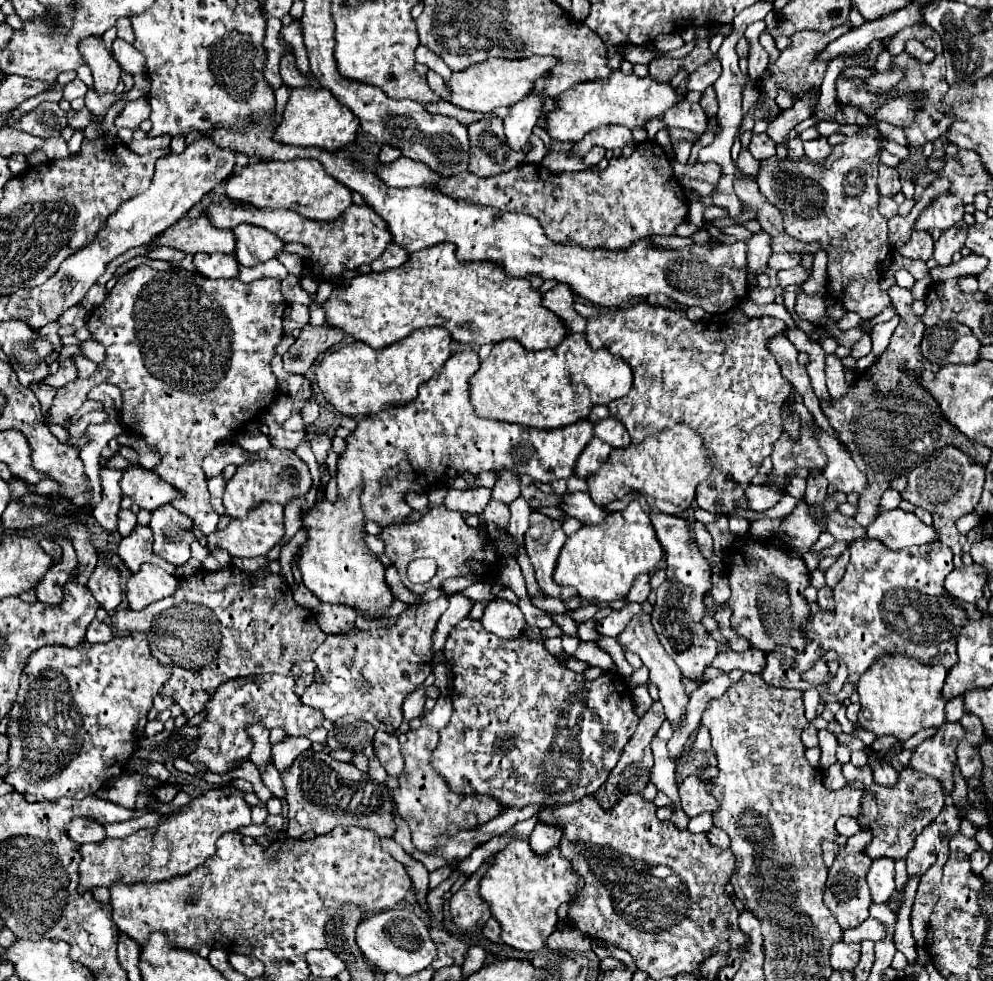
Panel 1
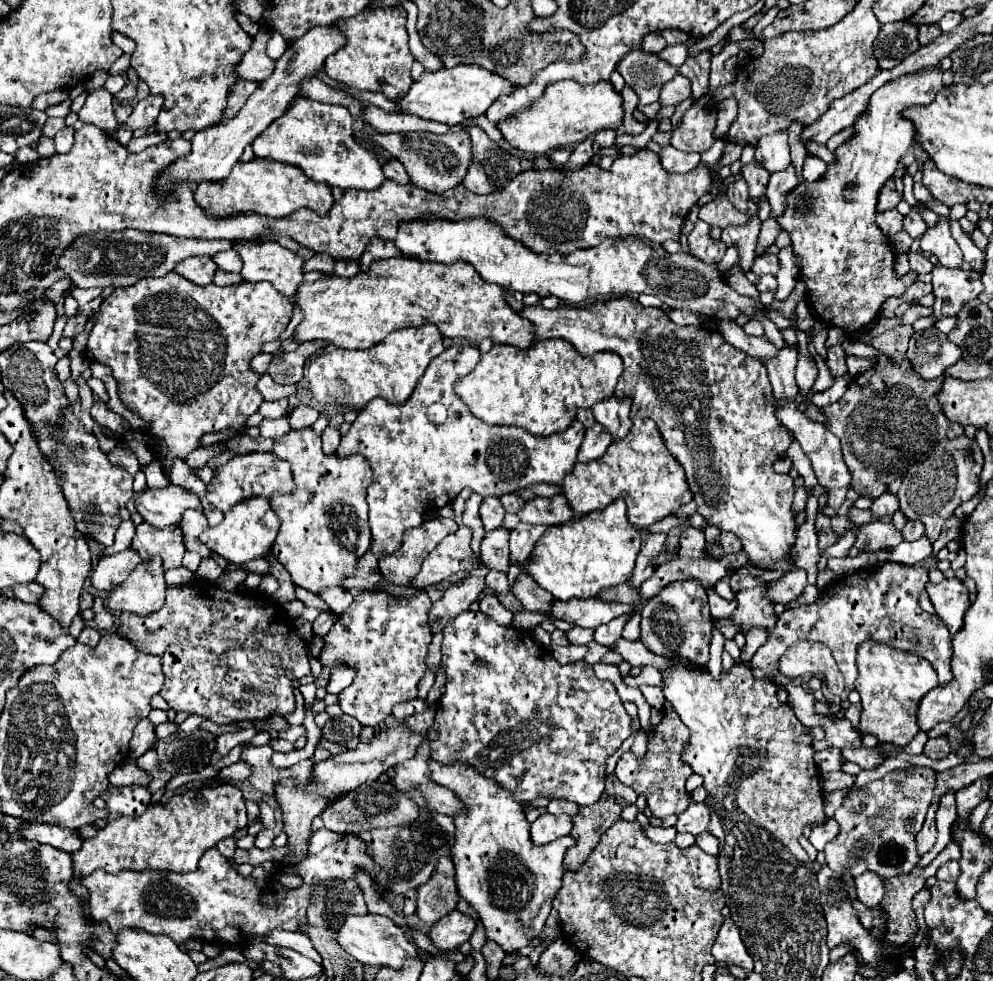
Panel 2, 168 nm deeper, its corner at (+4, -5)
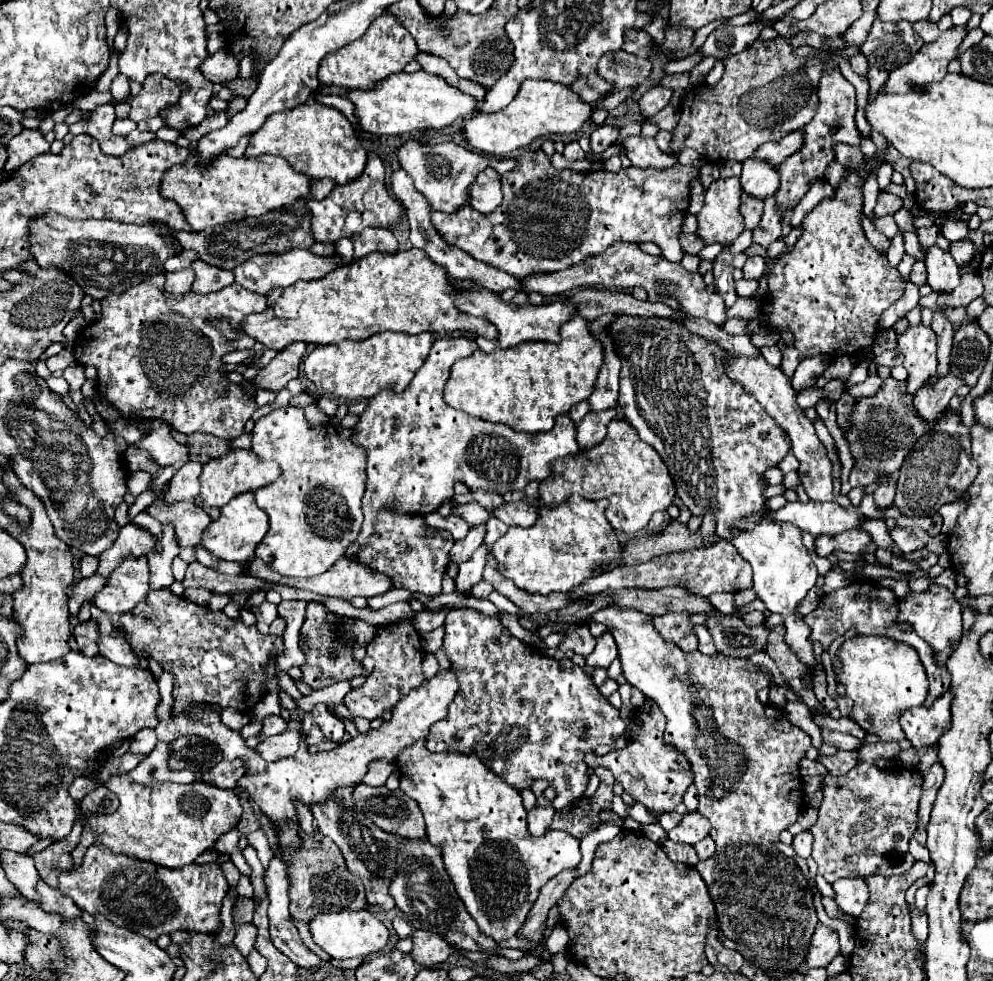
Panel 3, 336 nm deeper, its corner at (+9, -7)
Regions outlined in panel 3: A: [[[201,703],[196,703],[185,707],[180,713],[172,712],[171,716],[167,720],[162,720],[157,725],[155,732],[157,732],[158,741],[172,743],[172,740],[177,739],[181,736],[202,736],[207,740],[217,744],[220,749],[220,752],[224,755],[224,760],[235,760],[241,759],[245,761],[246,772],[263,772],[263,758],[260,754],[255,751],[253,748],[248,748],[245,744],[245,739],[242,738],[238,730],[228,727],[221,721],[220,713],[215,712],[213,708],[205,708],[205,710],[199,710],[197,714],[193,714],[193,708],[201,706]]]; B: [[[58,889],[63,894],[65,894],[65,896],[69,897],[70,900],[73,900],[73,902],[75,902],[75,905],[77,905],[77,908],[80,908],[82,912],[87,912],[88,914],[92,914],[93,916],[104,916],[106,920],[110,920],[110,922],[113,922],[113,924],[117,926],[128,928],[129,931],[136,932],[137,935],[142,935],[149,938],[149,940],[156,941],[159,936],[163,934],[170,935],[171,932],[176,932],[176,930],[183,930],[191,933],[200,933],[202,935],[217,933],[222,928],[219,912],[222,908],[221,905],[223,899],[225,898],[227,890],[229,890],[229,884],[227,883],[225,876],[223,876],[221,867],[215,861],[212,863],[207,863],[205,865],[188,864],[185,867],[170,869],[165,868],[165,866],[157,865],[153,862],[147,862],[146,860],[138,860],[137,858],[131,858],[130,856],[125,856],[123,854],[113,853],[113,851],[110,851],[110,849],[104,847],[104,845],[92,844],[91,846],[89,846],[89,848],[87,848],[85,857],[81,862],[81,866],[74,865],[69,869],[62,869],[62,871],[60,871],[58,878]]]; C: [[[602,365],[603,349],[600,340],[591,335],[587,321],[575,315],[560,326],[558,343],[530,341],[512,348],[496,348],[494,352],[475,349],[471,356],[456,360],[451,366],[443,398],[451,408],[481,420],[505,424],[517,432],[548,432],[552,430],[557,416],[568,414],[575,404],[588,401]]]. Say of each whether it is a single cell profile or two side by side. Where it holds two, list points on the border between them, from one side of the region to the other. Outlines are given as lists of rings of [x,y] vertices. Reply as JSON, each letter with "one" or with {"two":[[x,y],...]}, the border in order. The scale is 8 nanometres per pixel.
{"A":"one","B":"one","C":"one"}

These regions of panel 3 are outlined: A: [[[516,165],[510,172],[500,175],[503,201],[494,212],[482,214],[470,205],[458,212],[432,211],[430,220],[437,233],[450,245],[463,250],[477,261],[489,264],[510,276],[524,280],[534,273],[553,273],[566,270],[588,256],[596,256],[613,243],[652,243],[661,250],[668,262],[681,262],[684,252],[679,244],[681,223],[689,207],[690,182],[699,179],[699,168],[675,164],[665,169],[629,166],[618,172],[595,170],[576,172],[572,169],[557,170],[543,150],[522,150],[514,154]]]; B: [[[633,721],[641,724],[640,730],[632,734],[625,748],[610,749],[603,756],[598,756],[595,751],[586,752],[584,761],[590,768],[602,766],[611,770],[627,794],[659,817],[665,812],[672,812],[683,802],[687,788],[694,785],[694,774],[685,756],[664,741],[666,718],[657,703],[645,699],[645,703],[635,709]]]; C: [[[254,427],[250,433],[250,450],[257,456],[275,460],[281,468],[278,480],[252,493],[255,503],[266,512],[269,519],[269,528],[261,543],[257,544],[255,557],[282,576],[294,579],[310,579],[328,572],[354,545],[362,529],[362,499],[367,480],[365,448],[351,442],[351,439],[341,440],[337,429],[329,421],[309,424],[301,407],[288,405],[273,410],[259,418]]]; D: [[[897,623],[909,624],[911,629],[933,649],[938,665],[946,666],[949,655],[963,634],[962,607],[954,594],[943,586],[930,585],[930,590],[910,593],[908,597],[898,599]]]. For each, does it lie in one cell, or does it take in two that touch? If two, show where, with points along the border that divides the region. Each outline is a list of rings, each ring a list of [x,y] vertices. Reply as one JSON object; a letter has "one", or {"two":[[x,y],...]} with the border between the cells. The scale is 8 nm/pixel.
{"A":"one","B":"one","C":"one","D":"one"}

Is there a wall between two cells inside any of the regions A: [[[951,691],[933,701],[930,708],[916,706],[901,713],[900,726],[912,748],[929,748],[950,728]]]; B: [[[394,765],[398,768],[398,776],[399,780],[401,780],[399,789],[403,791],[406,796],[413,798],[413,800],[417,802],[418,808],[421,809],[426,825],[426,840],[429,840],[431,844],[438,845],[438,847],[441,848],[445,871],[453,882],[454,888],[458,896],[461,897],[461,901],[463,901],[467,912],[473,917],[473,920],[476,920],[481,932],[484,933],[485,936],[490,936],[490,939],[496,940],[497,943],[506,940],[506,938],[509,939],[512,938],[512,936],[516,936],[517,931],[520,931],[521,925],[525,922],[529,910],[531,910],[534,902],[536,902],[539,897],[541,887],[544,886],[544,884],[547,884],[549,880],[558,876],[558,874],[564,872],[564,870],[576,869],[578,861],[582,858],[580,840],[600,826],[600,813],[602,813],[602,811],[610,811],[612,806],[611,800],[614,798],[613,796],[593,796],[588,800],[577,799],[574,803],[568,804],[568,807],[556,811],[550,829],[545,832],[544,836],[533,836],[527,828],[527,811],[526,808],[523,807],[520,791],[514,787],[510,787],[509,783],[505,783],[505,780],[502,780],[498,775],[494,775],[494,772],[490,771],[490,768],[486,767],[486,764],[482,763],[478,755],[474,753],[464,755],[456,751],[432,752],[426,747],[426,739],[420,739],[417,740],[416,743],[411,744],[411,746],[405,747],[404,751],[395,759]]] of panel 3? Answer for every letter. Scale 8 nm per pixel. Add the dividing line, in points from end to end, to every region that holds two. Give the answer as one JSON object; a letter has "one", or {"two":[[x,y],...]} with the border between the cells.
{"A":"one","B":{"two":[[550,829],[566,831],[579,841]]}}

